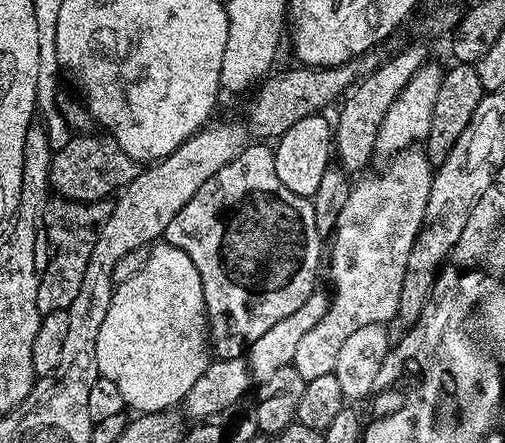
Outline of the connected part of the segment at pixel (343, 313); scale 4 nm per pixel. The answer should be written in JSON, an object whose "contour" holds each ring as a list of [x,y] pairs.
{"contour":[[[416,146],[395,153],[389,160],[392,161],[377,176],[361,175],[357,179],[361,180],[349,187],[346,206],[342,206],[327,241],[326,268],[328,264],[328,280],[332,283],[328,309],[317,324],[302,334],[302,338],[298,338],[298,347],[294,349],[291,363],[305,382],[322,378],[322,374],[332,374],[334,358],[338,358],[338,349],[342,347],[342,342],[346,342],[349,334],[355,334],[362,326],[387,325],[395,321],[398,297],[402,294],[402,278],[406,274],[406,261],[410,258],[414,238],[418,238],[418,230],[424,221],[434,168],[428,163],[428,157]]]}

